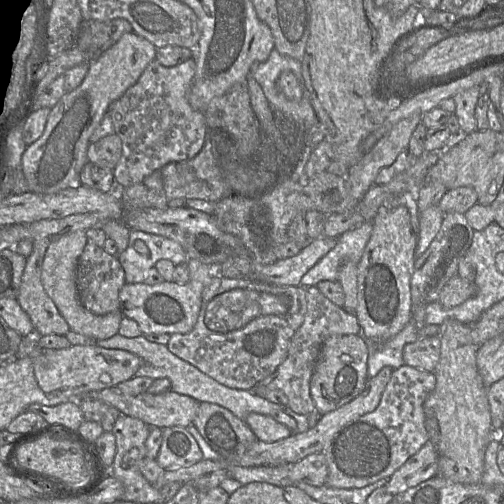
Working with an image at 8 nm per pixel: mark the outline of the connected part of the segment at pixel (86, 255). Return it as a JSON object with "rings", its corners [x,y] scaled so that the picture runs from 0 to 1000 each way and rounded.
{"rings":[[[173,482],[151,534],[151,567],[165,607],[192,625],[238,617],[236,579],[248,563],[248,542],[232,510],[218,508],[200,490]]]}

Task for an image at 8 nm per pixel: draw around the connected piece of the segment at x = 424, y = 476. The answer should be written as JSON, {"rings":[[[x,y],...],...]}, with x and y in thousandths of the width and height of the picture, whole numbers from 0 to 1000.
{"rings":[[[849,873],[835,891],[815,905],[766,958],[766,972],[780,984],[865,944],[869,903],[861,883]]]}

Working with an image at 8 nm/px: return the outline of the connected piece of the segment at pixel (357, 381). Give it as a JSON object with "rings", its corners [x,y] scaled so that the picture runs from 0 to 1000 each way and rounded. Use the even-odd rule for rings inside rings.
{"rings":[[[663,665],[645,675],[615,756],[627,815],[649,821],[694,800],[722,774],[730,746],[732,679],[716,665]]]}

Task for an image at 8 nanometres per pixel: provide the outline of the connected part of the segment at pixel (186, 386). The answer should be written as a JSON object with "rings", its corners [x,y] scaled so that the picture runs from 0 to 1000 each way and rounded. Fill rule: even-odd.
{"rings":[[[234,661],[216,673],[192,675],[190,687],[210,692],[242,692],[276,706],[284,714],[284,722],[272,734],[270,746],[296,748],[304,754],[333,750],[339,756],[339,776],[377,786],[395,798],[423,800],[440,806],[482,835],[502,817],[542,825],[552,815],[563,813],[556,804],[508,784],[502,776],[454,770],[437,762],[387,726],[345,704],[331,690],[331,685],[298,679],[286,665],[268,671],[252,671]]]}

